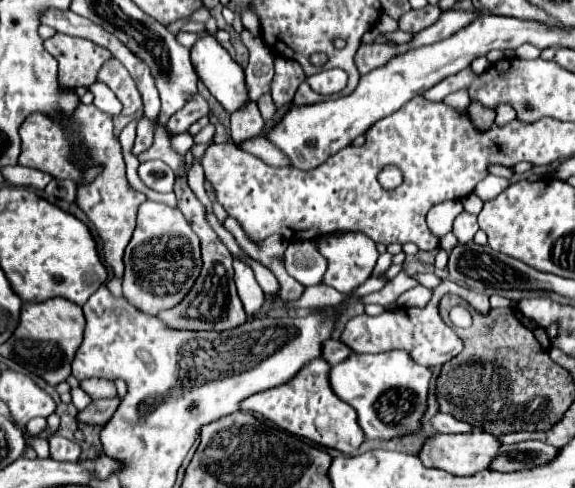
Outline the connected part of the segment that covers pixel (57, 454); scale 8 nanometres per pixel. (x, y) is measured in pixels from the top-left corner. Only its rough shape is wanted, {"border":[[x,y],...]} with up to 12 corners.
{"border":[[55,435],[49,441],[49,457],[77,461],[81,445],[73,439]]}

